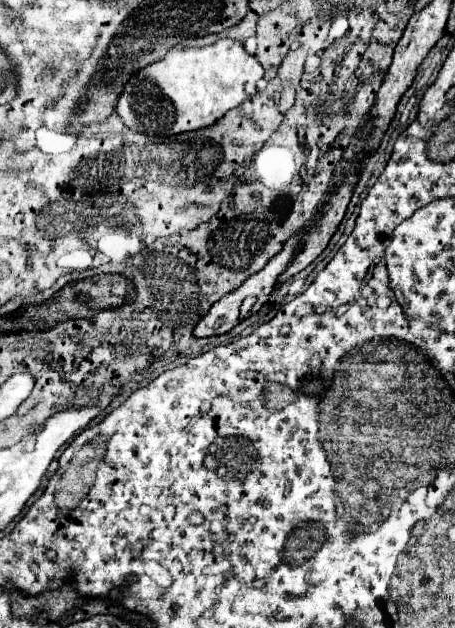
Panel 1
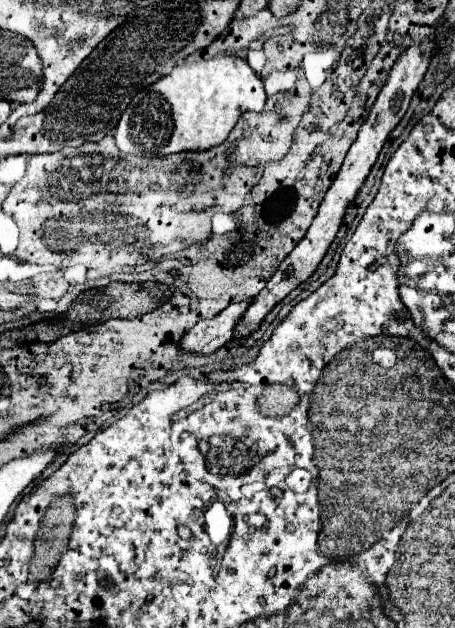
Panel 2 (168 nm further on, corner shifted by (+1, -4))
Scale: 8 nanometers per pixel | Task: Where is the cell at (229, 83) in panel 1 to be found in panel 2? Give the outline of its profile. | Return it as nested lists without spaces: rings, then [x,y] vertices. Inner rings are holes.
[[[212,56],[208,60],[200,60],[194,64],[178,62],[170,74],[162,76],[154,84],[146,86],[138,92],[138,96],[124,110],[118,126],[116,126],[116,144],[126,154],[136,156],[166,156],[182,150],[204,150],[216,144],[222,144],[230,130],[234,128],[238,116],[246,110],[260,112],[266,104],[266,92],[260,76],[248,66],[248,62],[240,56]]]

